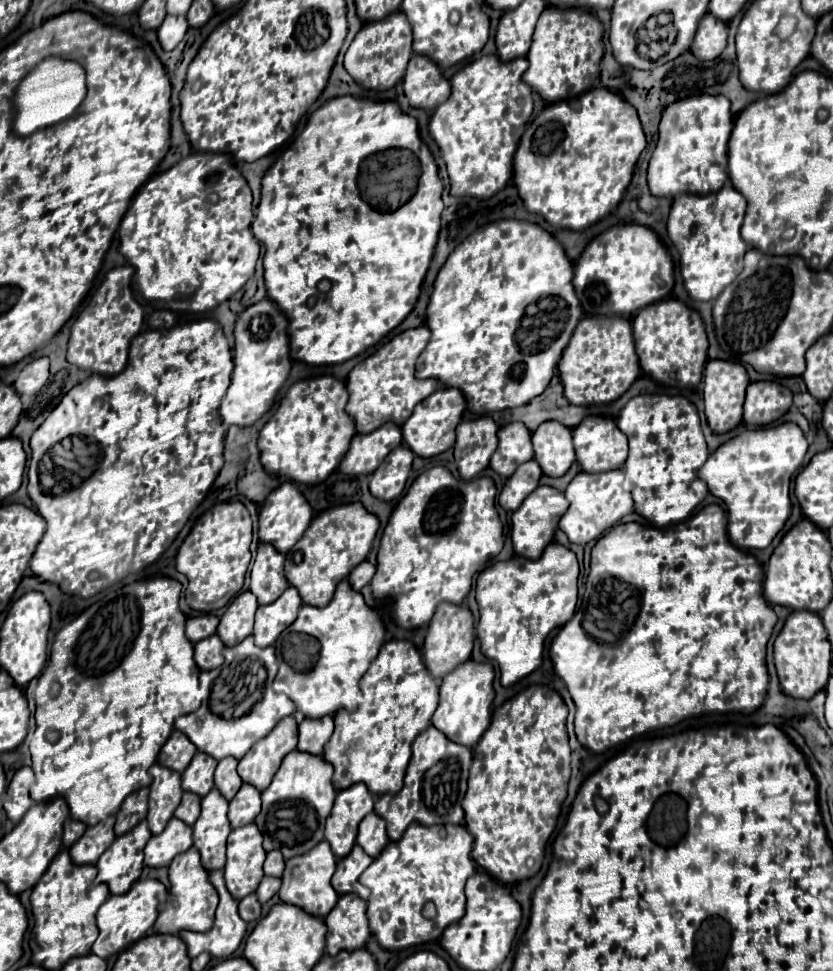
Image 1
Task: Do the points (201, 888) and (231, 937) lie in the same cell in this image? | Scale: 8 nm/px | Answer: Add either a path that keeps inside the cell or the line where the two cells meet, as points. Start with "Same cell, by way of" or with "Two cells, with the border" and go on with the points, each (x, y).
Two cells, with the border (177, 934), (182, 930), (207, 932), (213, 928), (219, 896), (217, 890), (209, 881), (209, 873)

